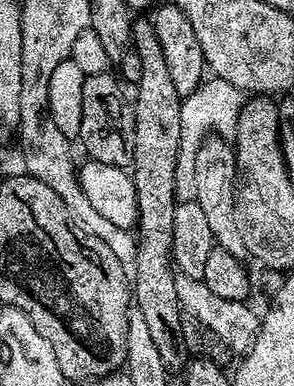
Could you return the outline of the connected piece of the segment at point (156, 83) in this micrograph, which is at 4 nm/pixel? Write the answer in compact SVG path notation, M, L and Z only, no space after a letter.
M150 18L134 20L131 45L134 54L139 54L139 84L135 87L135 95L133 94L133 157L129 164L129 174L139 206L133 264L133 307L144 318L157 353L161 353L161 361L165 361L168 369L183 369L189 362L189 356L185 337L181 337L183 308L177 301L176 272L173 270L171 257L173 213L177 202L175 174L181 149L183 99L173 85L165 53L161 50L161 41L157 41L157 33Z

